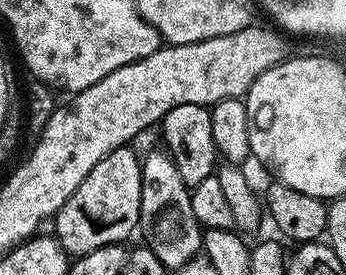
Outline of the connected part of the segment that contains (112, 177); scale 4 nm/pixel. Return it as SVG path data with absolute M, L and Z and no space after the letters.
M125 146L106 154L86 178L82 186L70 194L66 206L54 217L54 235L69 257L85 256L98 246L124 244L127 236L140 227L139 203L142 197L141 157Z

